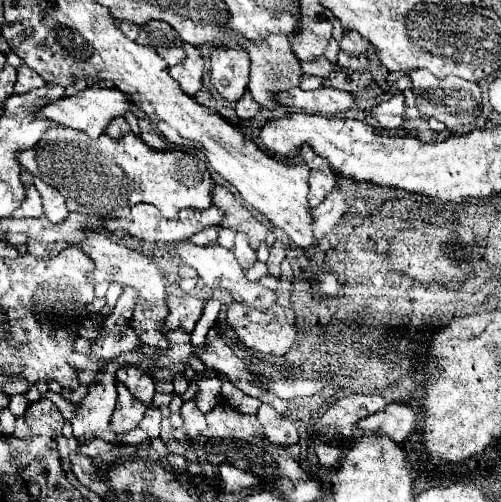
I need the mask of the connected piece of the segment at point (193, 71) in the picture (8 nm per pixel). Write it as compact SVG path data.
M187 43L185 53L187 53L185 61L175 67L169 67L169 73L187 95L195 95L203 87L203 57L197 47Z

